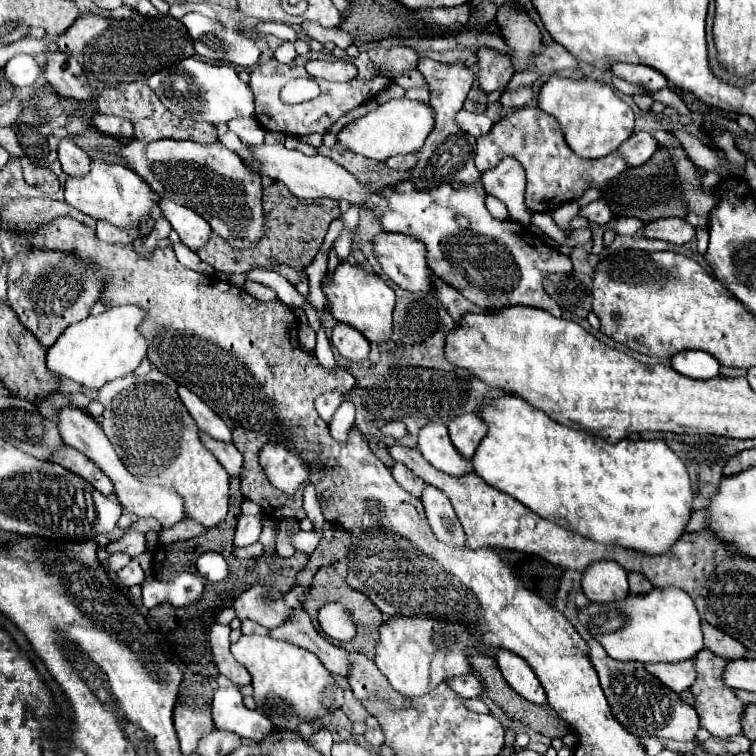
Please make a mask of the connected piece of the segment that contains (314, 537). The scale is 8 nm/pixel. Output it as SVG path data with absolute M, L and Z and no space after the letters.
M297 531L293 537L291 537L291 545L297 549L297 551L303 551L307 555L311 555L315 551L315 547L319 545L319 535L315 531L311 533L305 533L305 531Z

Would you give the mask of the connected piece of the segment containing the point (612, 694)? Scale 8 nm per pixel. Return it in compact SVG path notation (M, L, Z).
M589 641L589 657L599 675L601 689L609 701L611 713L629 733L637 737L655 735L655 737L675 739L675 741L695 739L695 733L699 729L699 719L695 709L689 703L681 701L675 691L663 687L657 677L645 671L641 663L615 661L607 655L607 651L597 641Z

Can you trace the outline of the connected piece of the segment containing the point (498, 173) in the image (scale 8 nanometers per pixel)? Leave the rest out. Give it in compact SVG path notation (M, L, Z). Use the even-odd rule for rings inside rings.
M503 159L495 169L485 171L481 183L489 195L505 203L513 221L531 223L531 211L525 207L525 173L515 159Z

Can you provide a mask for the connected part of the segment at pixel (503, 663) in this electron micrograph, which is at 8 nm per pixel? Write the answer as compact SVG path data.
M507 649L497 651L497 665L501 669L501 675L505 681L527 701L535 705L545 705L547 697L543 691L543 685L539 683L533 669L515 653L509 653Z

